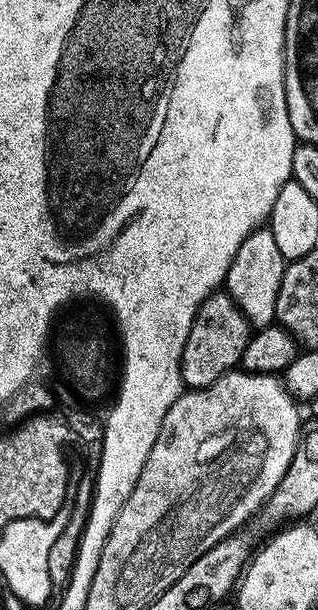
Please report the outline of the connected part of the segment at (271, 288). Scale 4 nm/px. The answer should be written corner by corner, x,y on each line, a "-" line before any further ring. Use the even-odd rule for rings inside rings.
261,227
242,238
232,255
228,268
226,291
234,299
236,306
246,315
248,324
255,330
264,329
276,321
278,307
278,287
282,287
282,275
286,262
282,251
278,251
278,243
274,243
271,228

